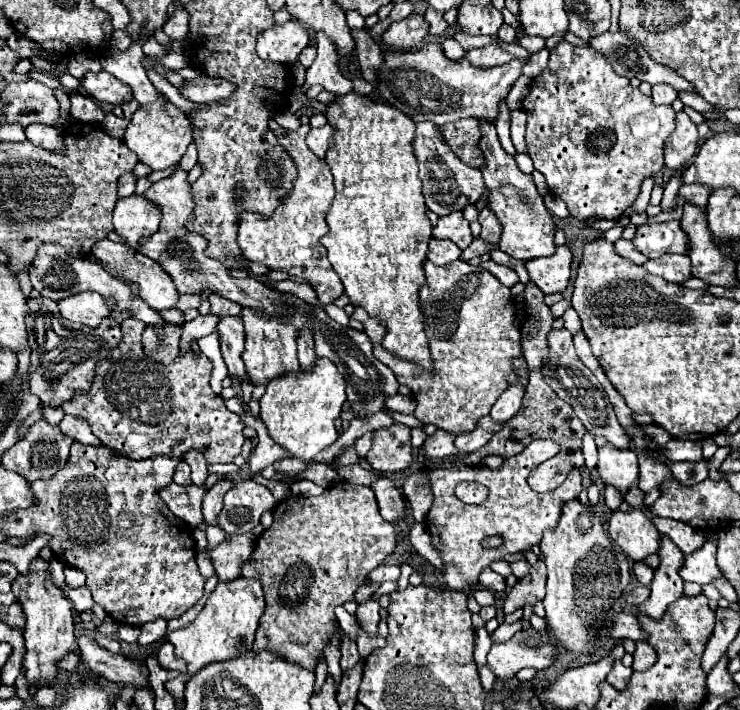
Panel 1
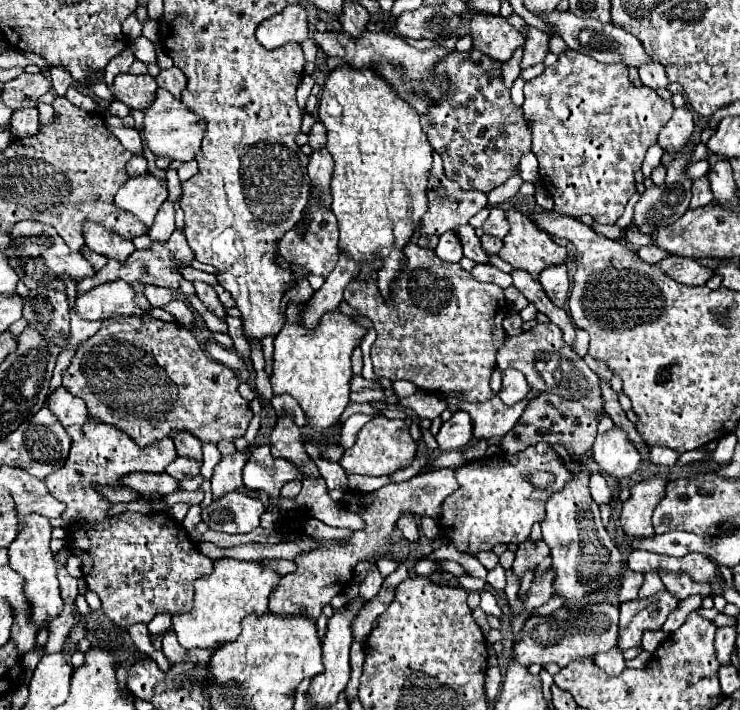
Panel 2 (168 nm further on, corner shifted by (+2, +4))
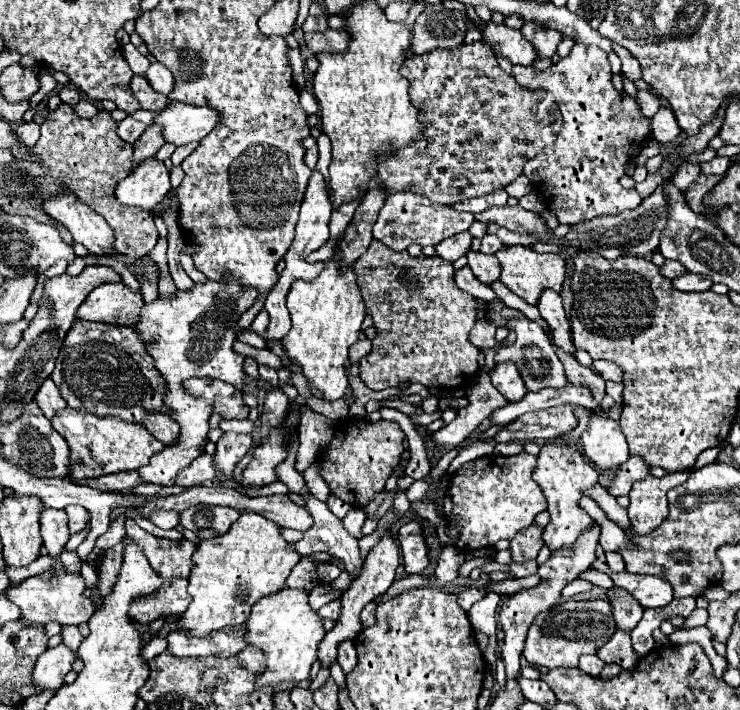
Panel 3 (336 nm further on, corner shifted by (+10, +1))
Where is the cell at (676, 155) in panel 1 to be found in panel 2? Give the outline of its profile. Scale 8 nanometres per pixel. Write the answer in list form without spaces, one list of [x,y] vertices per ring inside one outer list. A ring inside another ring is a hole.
[[[686,106],[676,108],[674,114],[672,114],[672,118],[668,120],[668,124],[660,130],[658,144],[666,152],[682,152],[688,146],[692,130],[694,130],[692,112]]]

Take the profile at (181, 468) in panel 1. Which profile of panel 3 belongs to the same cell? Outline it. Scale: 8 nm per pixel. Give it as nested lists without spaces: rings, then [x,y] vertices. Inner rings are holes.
[[[208,453],[196,457],[186,469],[182,469],[176,475],[176,485],[180,487],[192,487],[192,485],[202,485],[208,479],[216,477],[216,469],[212,465],[212,457]]]

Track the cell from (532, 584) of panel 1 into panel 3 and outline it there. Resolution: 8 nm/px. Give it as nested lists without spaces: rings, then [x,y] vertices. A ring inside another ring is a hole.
[[[534,523],[522,529],[522,533],[518,533],[518,537],[510,541],[510,553],[514,563],[526,563],[536,559],[540,549],[542,549],[542,527]]]

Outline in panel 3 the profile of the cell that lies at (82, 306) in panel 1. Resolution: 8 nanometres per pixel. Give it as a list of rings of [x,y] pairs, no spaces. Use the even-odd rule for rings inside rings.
[[[104,283],[84,299],[76,317],[84,321],[136,325],[140,321],[142,307],[144,301],[140,291],[128,289],[124,283]]]

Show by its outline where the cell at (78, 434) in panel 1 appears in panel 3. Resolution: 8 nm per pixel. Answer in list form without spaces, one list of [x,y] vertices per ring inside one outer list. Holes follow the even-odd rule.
[[[46,379],[46,381],[42,383],[42,389],[38,389],[36,403],[38,403],[38,407],[44,411],[44,415],[46,415],[48,419],[52,419],[58,409],[64,409],[64,407],[66,407],[66,401],[64,401],[62,395],[58,393],[58,387],[54,385],[52,379]]]

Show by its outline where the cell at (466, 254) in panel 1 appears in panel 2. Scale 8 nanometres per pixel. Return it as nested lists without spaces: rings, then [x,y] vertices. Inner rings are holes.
[[[482,236],[482,248],[488,250],[488,254],[498,254],[500,248],[502,248],[502,240],[500,238],[494,238],[494,236]]]

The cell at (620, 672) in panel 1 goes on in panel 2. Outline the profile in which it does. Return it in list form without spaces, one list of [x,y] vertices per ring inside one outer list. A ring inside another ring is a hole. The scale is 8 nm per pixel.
[[[614,646],[614,650],[608,650],[604,654],[596,654],[594,656],[594,662],[598,668],[602,668],[606,674],[610,676],[618,676],[626,666],[624,666],[624,658],[622,658],[622,652]]]

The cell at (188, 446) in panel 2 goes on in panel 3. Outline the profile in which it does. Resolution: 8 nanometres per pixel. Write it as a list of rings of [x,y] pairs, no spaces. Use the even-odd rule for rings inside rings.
[[[154,413],[154,417],[146,417],[144,427],[164,445],[176,445],[180,439],[180,425],[162,413]]]

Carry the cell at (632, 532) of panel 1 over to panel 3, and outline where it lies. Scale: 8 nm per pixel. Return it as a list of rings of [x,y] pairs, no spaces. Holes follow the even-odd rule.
[[[674,471],[666,477],[646,477],[644,481],[638,481],[632,485],[630,491],[630,505],[628,505],[628,517],[630,517],[630,529],[636,535],[646,535],[658,523],[664,521],[668,513],[668,499],[666,493],[672,487],[682,485],[690,477],[690,471]]]

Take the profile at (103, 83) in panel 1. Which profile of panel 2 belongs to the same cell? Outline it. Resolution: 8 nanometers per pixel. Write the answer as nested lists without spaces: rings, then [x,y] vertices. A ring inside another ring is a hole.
[[[118,74],[114,80],[114,86],[110,86],[110,90],[128,108],[144,110],[146,106],[150,106],[150,102],[154,102],[158,84],[150,74],[144,74],[144,76]]]

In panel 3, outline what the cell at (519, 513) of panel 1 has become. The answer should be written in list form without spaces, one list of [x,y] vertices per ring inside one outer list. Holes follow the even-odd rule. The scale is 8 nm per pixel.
[[[526,451],[512,457],[480,457],[464,463],[452,477],[444,503],[444,519],[458,529],[456,547],[464,553],[492,547],[500,539],[514,539],[518,531],[532,525],[534,517],[546,509],[540,485],[532,479],[536,457]]]

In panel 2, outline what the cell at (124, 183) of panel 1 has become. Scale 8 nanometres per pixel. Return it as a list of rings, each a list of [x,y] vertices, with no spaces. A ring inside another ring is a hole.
[[[138,154],[138,156],[134,156],[130,162],[128,162],[128,166],[126,166],[126,170],[128,170],[128,174],[130,176],[140,176],[140,174],[146,174],[148,172],[148,160],[144,158],[144,154]]]

